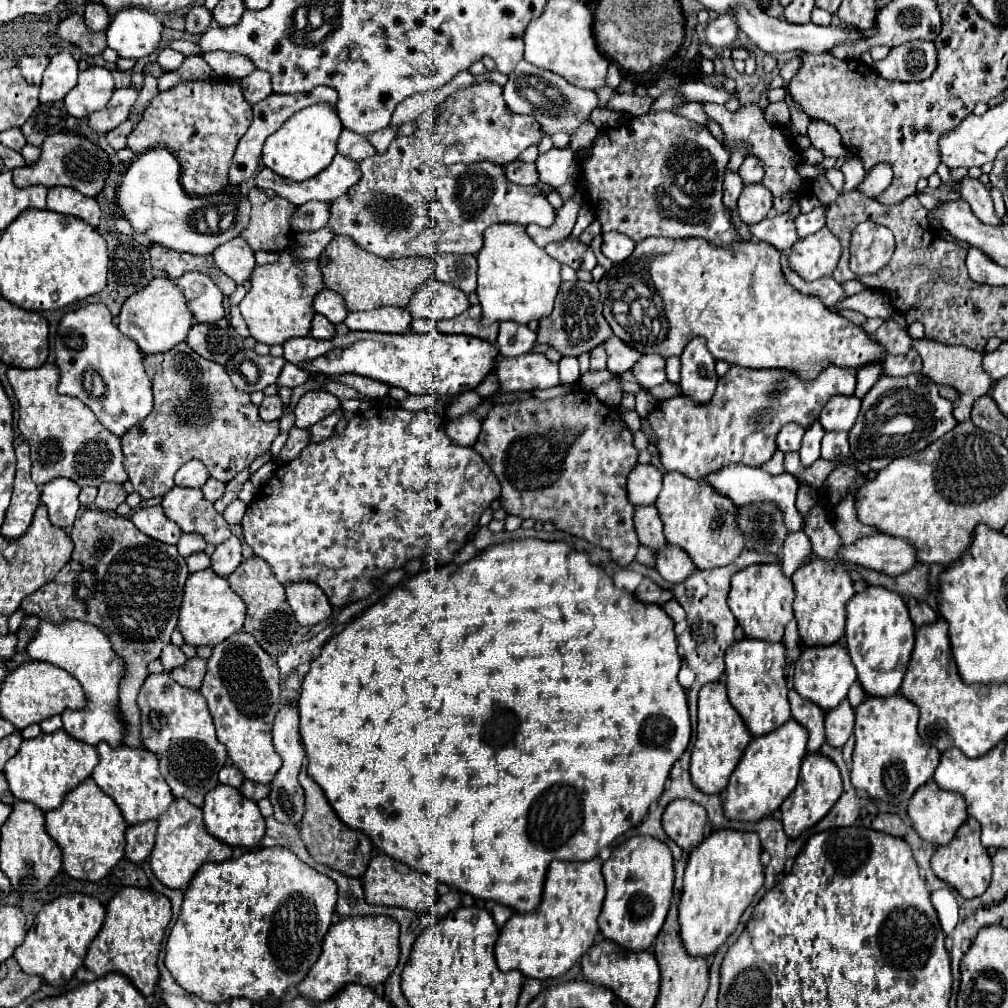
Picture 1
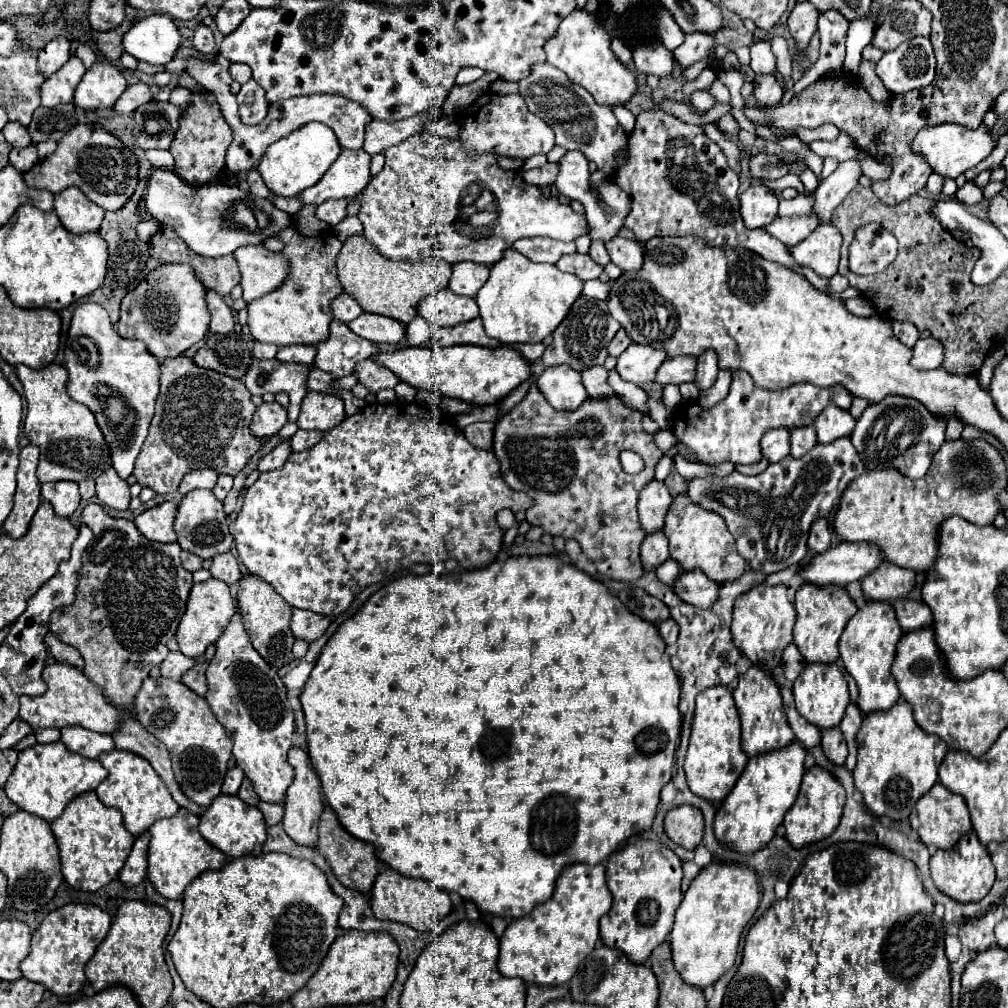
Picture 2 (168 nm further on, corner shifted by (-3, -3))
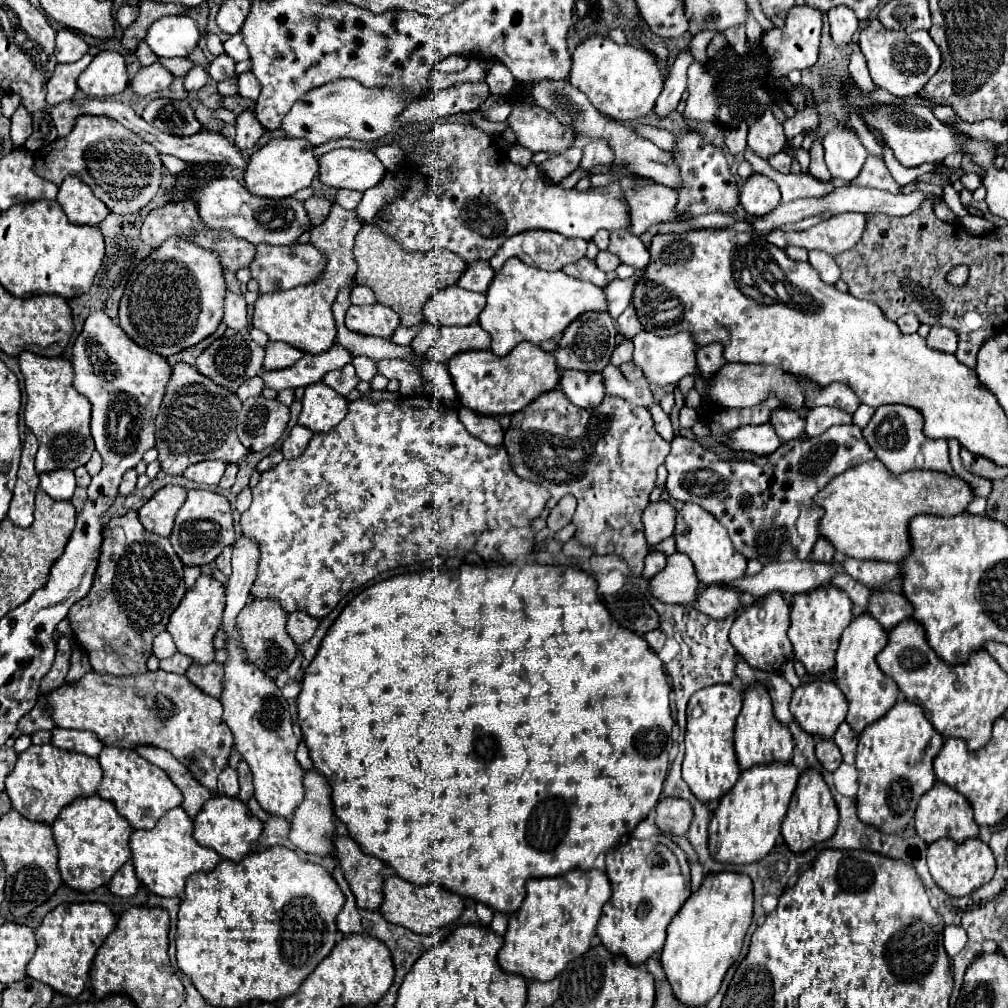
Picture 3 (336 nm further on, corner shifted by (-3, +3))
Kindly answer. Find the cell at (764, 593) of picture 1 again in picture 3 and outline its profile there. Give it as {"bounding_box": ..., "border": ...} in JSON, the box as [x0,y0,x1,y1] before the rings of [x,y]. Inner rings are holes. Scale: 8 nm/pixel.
{"bounding_box":[730,591,792,673],"border":[[[772,591],[738,613],[730,629],[730,643],[748,665],[762,671],[778,673],[780,667],[792,657],[792,645],[786,635],[788,627],[790,627],[790,603],[784,599],[784,595],[780,595],[780,591]]]}

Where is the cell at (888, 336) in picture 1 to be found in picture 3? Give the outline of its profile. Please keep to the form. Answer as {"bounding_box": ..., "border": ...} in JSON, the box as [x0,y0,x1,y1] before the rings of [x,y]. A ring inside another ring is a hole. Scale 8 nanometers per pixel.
{"bounding_box":[896,313,920,333],"border":[[[908,313],[908,315],[900,317],[896,323],[898,323],[898,327],[900,327],[900,331],[902,331],[902,333],[916,333],[916,331],[918,331],[918,327],[920,327],[920,323],[918,323],[916,315],[912,315],[912,313]]]}

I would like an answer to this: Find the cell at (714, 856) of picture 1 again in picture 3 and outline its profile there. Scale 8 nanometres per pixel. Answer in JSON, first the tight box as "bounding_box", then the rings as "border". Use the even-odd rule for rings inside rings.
{"bounding_box":[660,871,752,1007],"border":[[[726,871],[710,873],[668,925],[668,937],[660,951],[660,963],[676,999],[682,1003],[700,1007],[720,989],[726,971],[740,955],[744,935],[752,921],[752,891],[752,879],[748,875]]]}

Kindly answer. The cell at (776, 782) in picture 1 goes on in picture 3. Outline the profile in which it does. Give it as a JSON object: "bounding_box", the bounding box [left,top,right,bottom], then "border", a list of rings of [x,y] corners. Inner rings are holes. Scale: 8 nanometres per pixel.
{"bounding_box":[710,763,800,865],"border":[[[794,763],[754,765],[740,773],[736,785],[720,799],[710,821],[710,855],[722,863],[746,865],[766,857],[780,835],[780,825],[798,783],[800,769]]]}

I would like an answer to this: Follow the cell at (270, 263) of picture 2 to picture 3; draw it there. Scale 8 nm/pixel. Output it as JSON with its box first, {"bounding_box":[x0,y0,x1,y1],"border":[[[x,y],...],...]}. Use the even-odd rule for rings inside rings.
{"bounding_box":[250,243,324,293],"border":[[[294,243],[294,245],[256,245],[256,255],[254,261],[250,263],[250,277],[258,281],[260,293],[274,293],[274,291],[284,291],[292,289],[304,283],[310,283],[316,279],[316,275],[324,269],[324,257],[316,247],[310,243]]]}

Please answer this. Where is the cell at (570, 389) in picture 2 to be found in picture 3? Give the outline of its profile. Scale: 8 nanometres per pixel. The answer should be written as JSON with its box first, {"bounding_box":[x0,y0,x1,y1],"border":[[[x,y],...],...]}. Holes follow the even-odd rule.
{"bounding_box":[558,369,604,409],"border":[[[566,369],[560,373],[558,389],[568,397],[570,403],[582,409],[592,409],[604,399],[602,375]]]}

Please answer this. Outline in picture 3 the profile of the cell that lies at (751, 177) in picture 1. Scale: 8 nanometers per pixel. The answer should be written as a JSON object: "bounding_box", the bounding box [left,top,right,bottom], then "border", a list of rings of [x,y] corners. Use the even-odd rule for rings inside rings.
{"bounding_box":[768,151,792,173],"border":[[[780,151],[780,153],[772,155],[772,157],[768,157],[768,163],[770,163],[776,171],[780,171],[780,173],[790,173],[792,157],[790,157],[786,151]]]}

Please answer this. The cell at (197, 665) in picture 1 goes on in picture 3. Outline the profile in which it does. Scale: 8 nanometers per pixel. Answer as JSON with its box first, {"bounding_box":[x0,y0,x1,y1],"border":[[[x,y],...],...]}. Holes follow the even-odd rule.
{"bounding_box":[186,661,222,697],"border":[[[216,661],[206,663],[206,665],[192,663],[188,667],[188,671],[186,671],[186,677],[196,687],[200,687],[204,693],[208,693],[212,697],[220,697],[220,691],[222,691],[222,685],[220,685],[220,677],[222,677],[220,663],[216,663]]]}

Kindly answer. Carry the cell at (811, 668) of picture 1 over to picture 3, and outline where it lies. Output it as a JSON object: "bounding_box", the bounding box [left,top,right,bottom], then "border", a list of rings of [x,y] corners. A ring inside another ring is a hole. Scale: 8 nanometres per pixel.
{"bounding_box":[790,681,848,739],"border":[[[812,681],[794,689],[790,711],[806,733],[830,739],[846,719],[848,703],[834,681]]]}

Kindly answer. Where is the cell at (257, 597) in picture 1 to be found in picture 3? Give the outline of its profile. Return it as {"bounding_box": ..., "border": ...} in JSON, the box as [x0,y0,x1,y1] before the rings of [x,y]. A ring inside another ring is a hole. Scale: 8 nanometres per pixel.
{"bounding_box":[236,597,296,679],"border":[[[252,597],[252,601],[240,611],[240,617],[236,619],[236,623],[240,625],[240,635],[248,653],[248,661],[258,665],[272,679],[276,679],[276,675],[290,665],[296,653],[296,643],[286,633],[286,617],[288,613],[280,605],[280,601]]]}

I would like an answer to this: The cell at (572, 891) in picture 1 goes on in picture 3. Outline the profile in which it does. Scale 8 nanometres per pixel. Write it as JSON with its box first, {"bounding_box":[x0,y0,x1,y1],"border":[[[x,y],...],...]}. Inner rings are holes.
{"bounding_box":[498,869,612,981],"border":[[[572,869],[556,879],[532,879],[528,881],[526,891],[528,895],[522,907],[508,919],[508,931],[504,935],[504,945],[498,953],[498,961],[506,973],[516,973],[530,981],[552,981],[572,959],[580,957],[590,949],[590,941],[596,935],[596,925],[602,913],[602,905],[610,899],[612,887],[606,873],[600,869]]]}

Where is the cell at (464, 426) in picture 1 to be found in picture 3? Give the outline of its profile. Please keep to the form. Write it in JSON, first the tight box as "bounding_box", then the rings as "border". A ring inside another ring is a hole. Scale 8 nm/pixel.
{"bounding_box":[458,407,504,445],"border":[[[468,407],[458,409],[458,417],[464,423],[464,427],[478,437],[480,441],[488,443],[488,445],[502,445],[504,439],[504,429],[500,427],[500,423],[490,417],[490,415],[482,415],[482,413],[474,413]]]}

